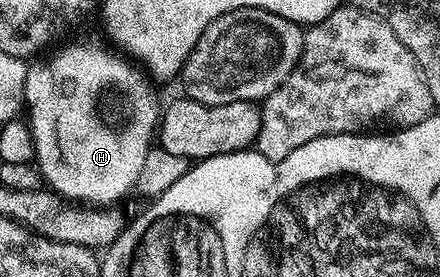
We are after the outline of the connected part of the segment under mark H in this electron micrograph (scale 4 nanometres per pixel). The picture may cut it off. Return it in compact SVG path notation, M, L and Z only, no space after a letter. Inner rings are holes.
M68 45L65 49L57 51L53 57L48 57L45 61L37 60L28 65L28 74L24 80L24 105L26 106L26 117L32 120L32 133L30 129L30 145L36 148L35 164L40 170L43 184L47 186L53 194L61 198L69 197L69 202L85 201L88 207L112 207L115 201L120 201L129 192L136 188L136 180L142 171L142 163L146 160L146 155L154 147L154 138L158 133L158 126L162 116L162 101L156 98L156 89L151 85L149 74L145 72L139 64L131 65L124 57L119 57L116 53L111 53L108 49L103 49L100 45Z

